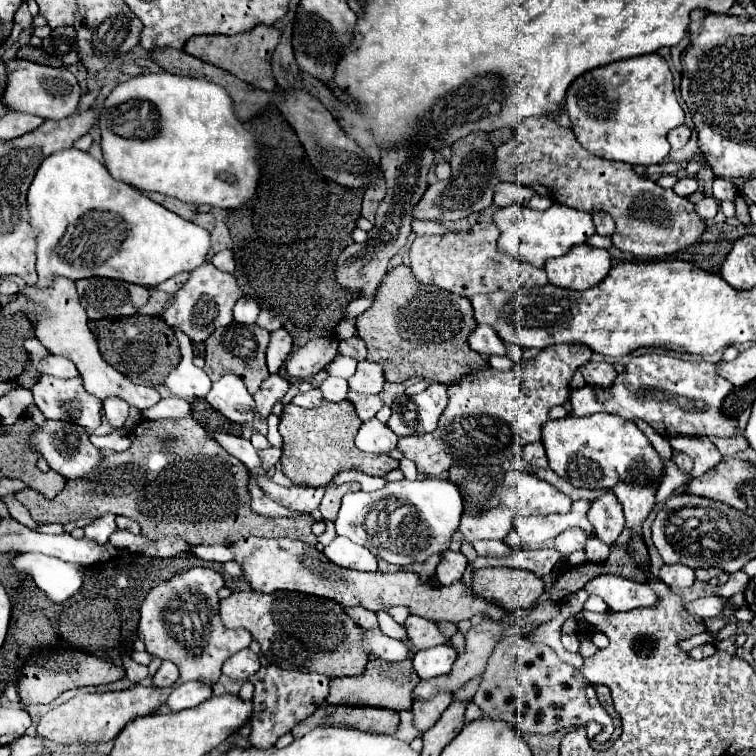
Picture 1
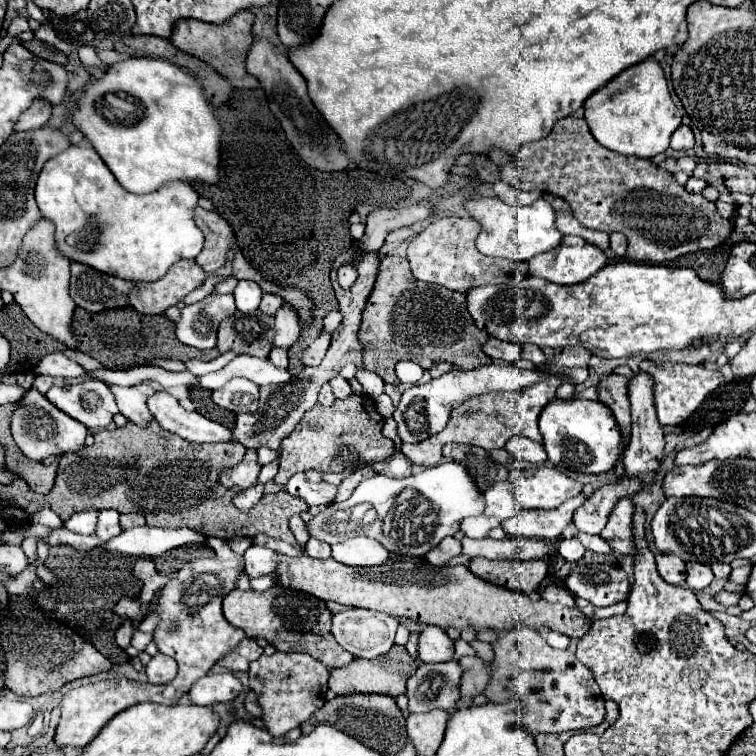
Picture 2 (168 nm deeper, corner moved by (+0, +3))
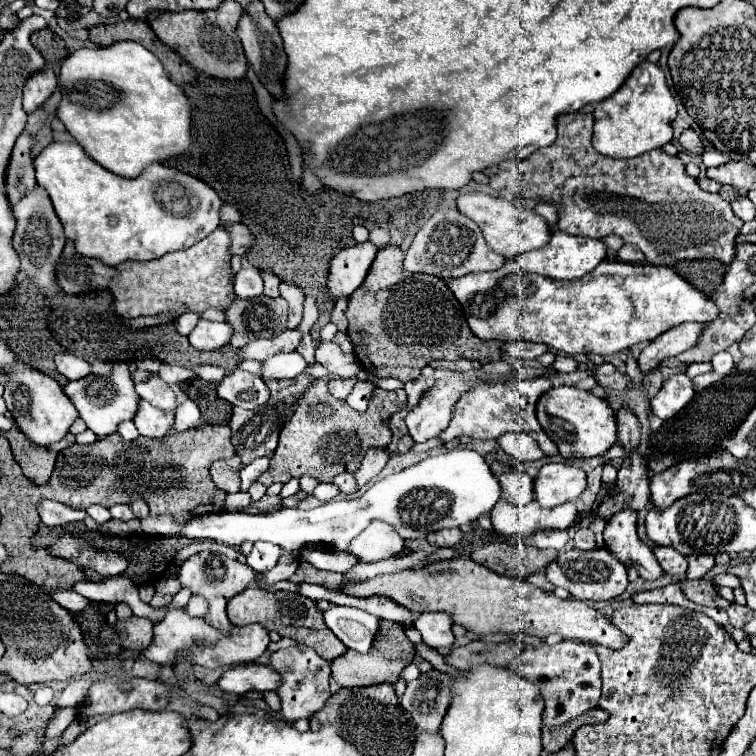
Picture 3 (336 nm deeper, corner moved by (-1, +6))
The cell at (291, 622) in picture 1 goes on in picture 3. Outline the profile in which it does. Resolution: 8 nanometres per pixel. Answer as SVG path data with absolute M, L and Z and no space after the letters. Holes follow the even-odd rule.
M246 588L244 592L240 592L238 596L234 596L228 602L228 618L236 626L258 622L270 632L278 632L280 636L292 638L300 644L314 648L328 662L332 662L334 658L338 658L346 652L346 646L324 624L322 612L316 608L316 602L302 594L296 594L296 592L282 592L282 590L270 592L270 590L262 590L262 588Z

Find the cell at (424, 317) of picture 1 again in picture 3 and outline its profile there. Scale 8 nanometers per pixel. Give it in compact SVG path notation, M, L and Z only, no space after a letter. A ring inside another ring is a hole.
M400 246L380 248L364 284L348 300L348 336L364 370L378 378L410 382L416 380L420 370L432 360L500 360L504 342L476 338L446 282L436 276L406 272L402 258L404 252Z

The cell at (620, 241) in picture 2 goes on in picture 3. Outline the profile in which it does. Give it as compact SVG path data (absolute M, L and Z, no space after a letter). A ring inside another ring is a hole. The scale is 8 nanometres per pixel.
M624 244L622 246L622 250L618 252L618 258L622 258L624 262L632 262L632 264L646 264L644 254L638 248L630 246L630 244Z

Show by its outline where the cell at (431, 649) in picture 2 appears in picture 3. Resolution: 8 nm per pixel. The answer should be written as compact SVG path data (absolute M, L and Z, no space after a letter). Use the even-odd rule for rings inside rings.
M444 612L420 614L414 622L414 628L422 634L424 644L430 648L450 648L454 644L452 618Z

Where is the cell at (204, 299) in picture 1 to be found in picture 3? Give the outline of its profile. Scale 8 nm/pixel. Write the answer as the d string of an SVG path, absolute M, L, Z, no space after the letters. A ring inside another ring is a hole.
M200 320L198 326L192 330L190 344L198 350L220 350L224 348L230 338L232 338L232 326L226 322L208 322L208 320Z

